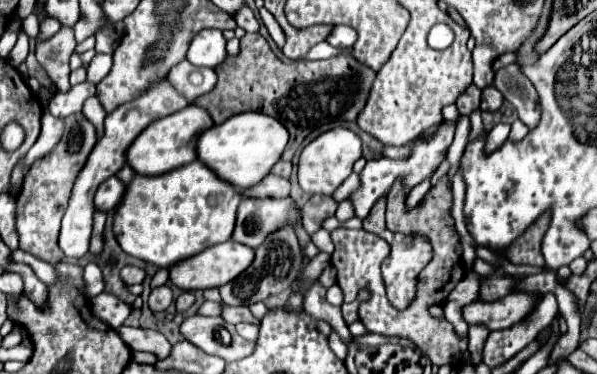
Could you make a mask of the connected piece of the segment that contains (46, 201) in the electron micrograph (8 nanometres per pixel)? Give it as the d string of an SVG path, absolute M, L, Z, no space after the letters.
M81 113L69 115L65 119L63 137L53 149L53 153L31 167L31 175L27 175L27 181L23 183L21 193L17 195L17 233L19 247L23 251L51 265L57 265L63 259L63 253L57 247L61 219L71 197L71 187L75 185L75 175L79 175L83 163L87 163L87 155L95 147L95 143L95 127Z

